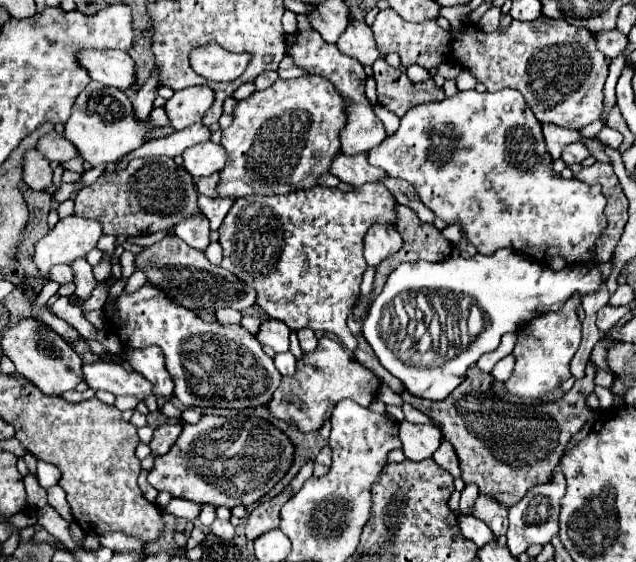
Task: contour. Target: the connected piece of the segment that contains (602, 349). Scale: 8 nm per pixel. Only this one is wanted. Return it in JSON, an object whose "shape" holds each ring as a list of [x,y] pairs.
{"shape":[[[598,342],[598,344],[594,346],[594,350],[592,350],[590,360],[600,369],[609,369],[608,364],[606,364],[606,344]]]}

